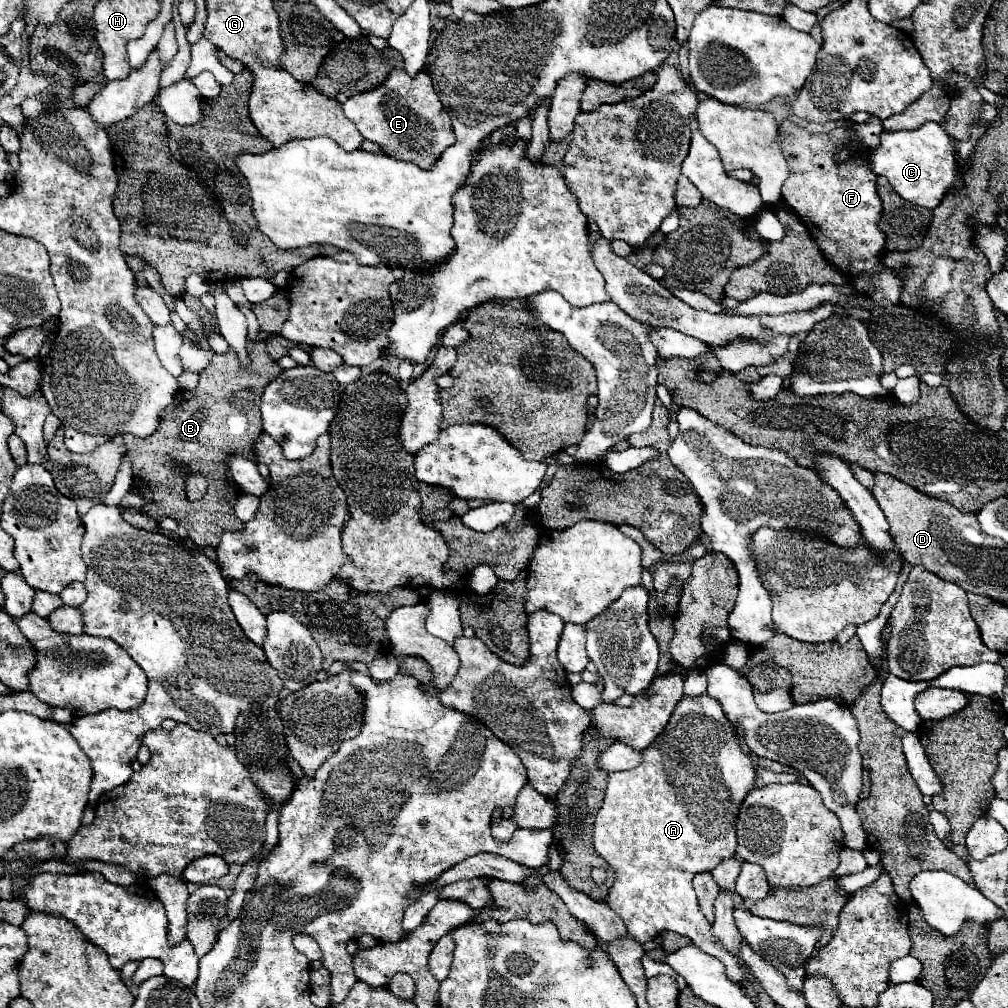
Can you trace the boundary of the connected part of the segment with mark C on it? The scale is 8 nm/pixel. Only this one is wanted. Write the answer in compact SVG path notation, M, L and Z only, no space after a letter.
M926 122L922 128L916 130L900 130L900 132L882 132L880 146L868 154L870 168L878 174L888 178L890 186L902 196L904 200L934 210L942 198L962 188L962 176L956 164L956 142L940 124Z

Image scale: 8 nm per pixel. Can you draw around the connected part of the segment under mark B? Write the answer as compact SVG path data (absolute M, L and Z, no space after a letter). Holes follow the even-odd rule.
M276 292L268 302L258 304L254 308L254 314L260 322L260 340L254 348L248 348L252 358L250 368L240 368L234 350L230 350L226 356L212 358L212 364L206 368L206 372L200 374L196 390L178 390L174 402L164 408L164 412L160 414L160 428L154 432L154 436L148 436L144 440L138 440L134 436L124 438L126 456L130 456L134 470L132 488L134 494L144 500L142 512L146 512L158 524L164 518L178 520L180 526L188 530L190 538L194 538L194 544L200 548L216 548L224 530L240 530L244 526L244 522L234 516L238 484L234 484L226 460L230 456L242 456L250 462L256 462L254 444L262 434L260 396L264 392L264 386L270 384L280 372L278 364L268 356L264 342L270 334L280 334L280 326L288 318L286 292ZM176 464L182 464L184 470L173 470ZM186 468L190 468L194 476L204 476L210 482L210 492L206 492L202 500L192 504L190 500L186 500Z

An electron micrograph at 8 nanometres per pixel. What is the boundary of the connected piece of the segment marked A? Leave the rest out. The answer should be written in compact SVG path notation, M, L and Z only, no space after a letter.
M696 696L696 698L682 698L678 702L678 706L674 708L672 712L672 718L670 722L666 724L664 732L642 752L642 762L632 768L632 770L622 770L622 772L610 772L610 780L608 780L608 786L606 786L606 796L604 796L604 804L596 816L596 822L594 822L594 848L600 852L600 856L610 864L610 868L616 872L616 878L614 878L614 884L606 896L606 904L624 920L626 928L628 928L628 934L638 942L638 944L646 944L650 942L654 936L666 932L666 930L672 930L676 934L682 934L682 936L688 936L702 952L722 960L726 964L726 976L730 980L734 980L736 984L744 986L744 974L738 966L738 960L734 960L734 956L730 956L718 942L716 938L712 936L710 932L710 924L708 920L702 916L700 912L700 906L698 906L698 900L696 900L696 892L692 890L692 878L698 874L698 872L708 872L712 870L716 864L720 864L724 858L732 858L734 852L736 852L736 816L738 816L738 810L740 810L740 804L742 800L746 798L746 794L754 788L754 778L756 778L756 772L752 768L752 762L748 758L748 754L742 752L740 744L738 744L738 738L734 736L734 730L730 726L730 722L726 720L722 708L718 706L716 700L712 700L710 696Z

